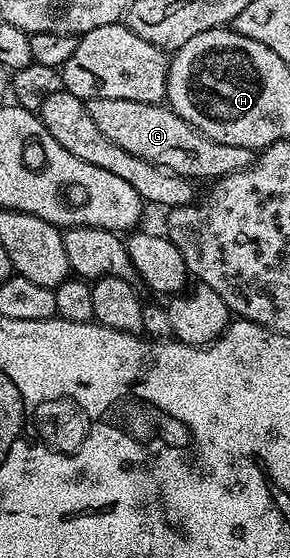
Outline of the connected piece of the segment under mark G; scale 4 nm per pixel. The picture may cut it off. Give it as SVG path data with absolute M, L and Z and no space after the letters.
M90 98L85 102L85 107L87 112L91 112L91 120L95 120L99 132L103 132L103 136L107 136L111 144L119 144L123 152L129 152L139 160L147 160L147 164L155 164L190 180L216 180L231 172L239 172L250 166L255 157L254 151L239 148L239 144L219 144L203 136L194 126L187 124L183 116L179 116L165 104L118 98Z

